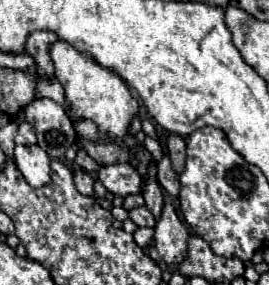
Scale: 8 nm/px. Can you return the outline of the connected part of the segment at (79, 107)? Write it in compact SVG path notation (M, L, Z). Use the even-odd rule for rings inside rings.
M56 42L50 48L50 56L56 66L56 80L62 84L66 92L66 104L68 112L74 118L84 118L92 120L98 126L98 142L78 138L74 144L84 150L92 160L96 160L100 166L110 166L110 164L120 164L130 160L130 148L124 142L118 142L116 138L128 136L128 128L132 118L140 112L138 100L130 94L128 84L114 74L112 70L100 66L98 62L92 62L84 54L80 54L76 48L72 48L68 42Z

